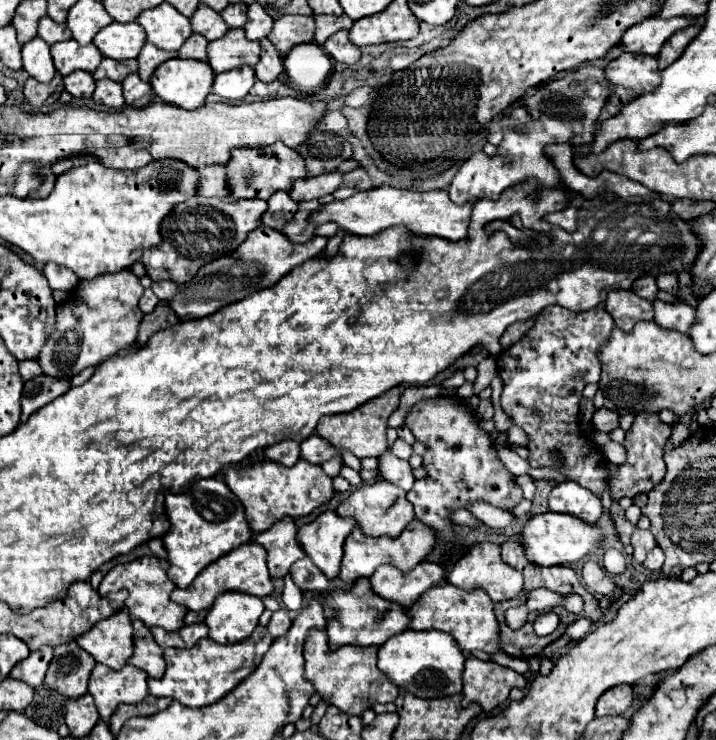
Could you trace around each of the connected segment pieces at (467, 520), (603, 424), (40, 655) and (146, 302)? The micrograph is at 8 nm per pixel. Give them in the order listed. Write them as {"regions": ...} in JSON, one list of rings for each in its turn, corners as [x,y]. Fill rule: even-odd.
{"regions":[[[[462,508],[460,512],[454,512],[452,514],[452,520],[456,520],[456,524],[462,524],[462,526],[472,526],[472,528],[476,528],[476,526],[480,526],[482,522],[470,512],[470,510],[466,510],[466,508]]],[[[600,408],[600,410],[594,412],[592,426],[594,426],[594,430],[608,434],[614,428],[618,428],[618,414],[612,412],[612,410],[608,410],[608,408]]],[[[48,646],[36,650],[36,652],[30,652],[28,660],[22,660],[20,664],[16,664],[16,668],[12,668],[10,678],[22,680],[22,682],[30,684],[32,688],[40,686],[44,682],[44,676],[52,662],[52,656],[54,656],[54,648],[48,648]]],[[[148,288],[148,290],[144,290],[144,294],[142,294],[142,298],[140,298],[140,310],[142,310],[144,314],[148,314],[148,312],[152,312],[152,310],[156,308],[158,302],[160,302],[160,300],[156,298],[156,294]]]]}

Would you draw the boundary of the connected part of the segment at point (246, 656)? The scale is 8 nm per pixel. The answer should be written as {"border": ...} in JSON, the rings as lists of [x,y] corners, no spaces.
{"border":[[[258,624],[256,632],[252,632],[248,640],[240,640],[236,644],[216,644],[214,640],[204,638],[188,650],[168,648],[164,650],[166,672],[160,680],[148,678],[148,692],[152,696],[174,698],[180,704],[186,704],[190,708],[202,708],[214,704],[230,690],[234,690],[248,674],[254,672],[254,668],[260,664],[262,656],[270,648],[270,644],[272,644],[270,632],[266,630],[266,626]]]}

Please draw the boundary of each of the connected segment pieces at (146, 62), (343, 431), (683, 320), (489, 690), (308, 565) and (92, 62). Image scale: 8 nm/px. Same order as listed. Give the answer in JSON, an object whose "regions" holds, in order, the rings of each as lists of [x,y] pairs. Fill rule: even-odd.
{"regions":[[[[144,44],[142,46],[142,50],[140,50],[140,54],[138,54],[138,64],[140,64],[140,68],[138,68],[138,74],[140,74],[140,78],[144,80],[144,82],[148,82],[150,80],[150,76],[154,74],[154,70],[162,64],[162,62],[166,62],[166,60],[170,60],[170,58],[176,58],[178,56],[178,52],[166,52],[166,50],[160,50],[160,48],[156,48],[154,44]]],[[[396,386],[396,388],[390,388],[388,392],[384,392],[384,396],[378,396],[376,400],[362,404],[354,412],[340,414],[340,416],[324,416],[324,420],[320,420],[320,424],[316,428],[316,434],[330,440],[338,448],[350,450],[358,458],[364,458],[364,456],[376,458],[376,456],[380,456],[382,452],[388,450],[388,440],[386,440],[388,418],[398,408],[400,394],[402,394],[402,386]]],[[[656,300],[654,302],[654,318],[662,328],[672,328],[678,332],[690,332],[696,320],[696,308],[680,302],[680,304],[666,304]]],[[[470,656],[464,666],[464,698],[468,702],[478,702],[484,712],[492,712],[502,702],[506,702],[512,688],[526,688],[528,680],[496,662],[484,662]]],[[[304,556],[302,560],[292,564],[290,576],[292,576],[294,584],[302,590],[326,592],[330,588],[330,580],[324,576],[324,572],[308,556]]],[[[76,40],[56,42],[54,46],[50,46],[50,50],[52,50],[54,66],[62,76],[66,76],[74,70],[94,72],[102,60],[102,54],[94,44],[80,46]]]]}

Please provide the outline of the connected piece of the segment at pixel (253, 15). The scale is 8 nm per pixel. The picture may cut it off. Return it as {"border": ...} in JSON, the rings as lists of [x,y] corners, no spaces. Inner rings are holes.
{"border":[[[258,2],[248,6],[248,22],[244,24],[244,32],[248,40],[262,40],[270,34],[272,30],[272,18],[264,12],[264,8],[260,8]]]}

